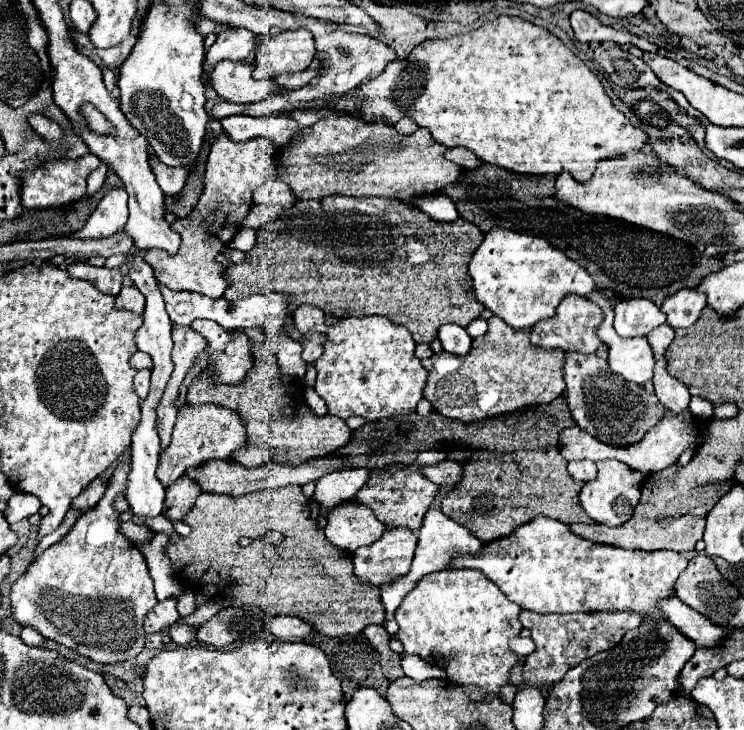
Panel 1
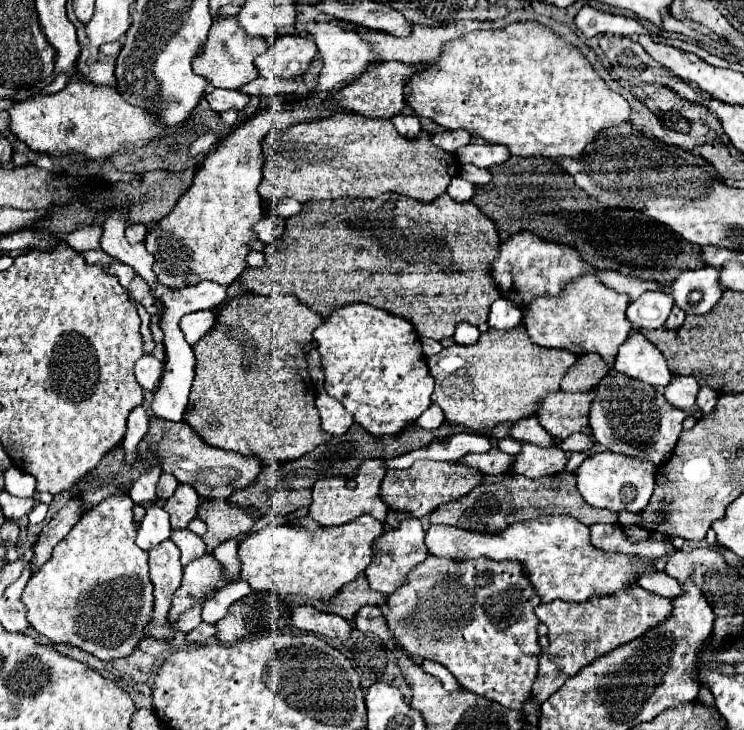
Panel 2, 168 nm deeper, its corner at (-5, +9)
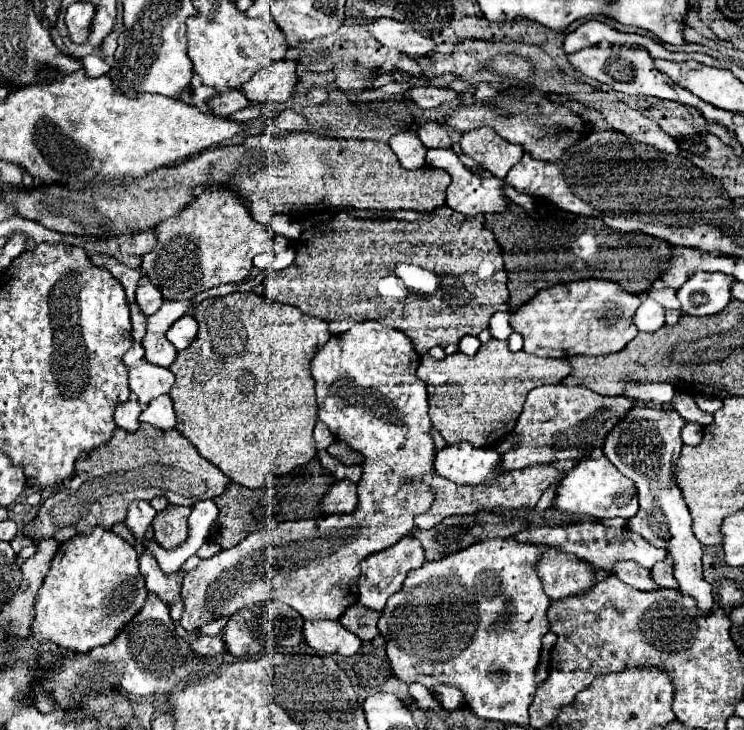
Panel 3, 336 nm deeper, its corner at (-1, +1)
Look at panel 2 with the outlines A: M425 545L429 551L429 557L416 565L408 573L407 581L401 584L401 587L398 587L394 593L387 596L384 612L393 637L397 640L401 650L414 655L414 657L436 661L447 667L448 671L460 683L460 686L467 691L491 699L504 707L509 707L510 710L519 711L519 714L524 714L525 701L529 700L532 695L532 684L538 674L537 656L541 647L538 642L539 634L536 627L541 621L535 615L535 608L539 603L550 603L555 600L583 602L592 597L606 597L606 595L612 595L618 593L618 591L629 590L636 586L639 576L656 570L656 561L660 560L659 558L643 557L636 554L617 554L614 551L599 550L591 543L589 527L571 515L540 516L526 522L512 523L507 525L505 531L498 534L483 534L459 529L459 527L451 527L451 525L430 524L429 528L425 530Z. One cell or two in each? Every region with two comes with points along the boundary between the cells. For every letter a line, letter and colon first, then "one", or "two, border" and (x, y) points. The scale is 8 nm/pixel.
A: two, border (429, 555), (452, 560), (483, 556), (494, 560), (515, 561), (519, 564), (540, 601)

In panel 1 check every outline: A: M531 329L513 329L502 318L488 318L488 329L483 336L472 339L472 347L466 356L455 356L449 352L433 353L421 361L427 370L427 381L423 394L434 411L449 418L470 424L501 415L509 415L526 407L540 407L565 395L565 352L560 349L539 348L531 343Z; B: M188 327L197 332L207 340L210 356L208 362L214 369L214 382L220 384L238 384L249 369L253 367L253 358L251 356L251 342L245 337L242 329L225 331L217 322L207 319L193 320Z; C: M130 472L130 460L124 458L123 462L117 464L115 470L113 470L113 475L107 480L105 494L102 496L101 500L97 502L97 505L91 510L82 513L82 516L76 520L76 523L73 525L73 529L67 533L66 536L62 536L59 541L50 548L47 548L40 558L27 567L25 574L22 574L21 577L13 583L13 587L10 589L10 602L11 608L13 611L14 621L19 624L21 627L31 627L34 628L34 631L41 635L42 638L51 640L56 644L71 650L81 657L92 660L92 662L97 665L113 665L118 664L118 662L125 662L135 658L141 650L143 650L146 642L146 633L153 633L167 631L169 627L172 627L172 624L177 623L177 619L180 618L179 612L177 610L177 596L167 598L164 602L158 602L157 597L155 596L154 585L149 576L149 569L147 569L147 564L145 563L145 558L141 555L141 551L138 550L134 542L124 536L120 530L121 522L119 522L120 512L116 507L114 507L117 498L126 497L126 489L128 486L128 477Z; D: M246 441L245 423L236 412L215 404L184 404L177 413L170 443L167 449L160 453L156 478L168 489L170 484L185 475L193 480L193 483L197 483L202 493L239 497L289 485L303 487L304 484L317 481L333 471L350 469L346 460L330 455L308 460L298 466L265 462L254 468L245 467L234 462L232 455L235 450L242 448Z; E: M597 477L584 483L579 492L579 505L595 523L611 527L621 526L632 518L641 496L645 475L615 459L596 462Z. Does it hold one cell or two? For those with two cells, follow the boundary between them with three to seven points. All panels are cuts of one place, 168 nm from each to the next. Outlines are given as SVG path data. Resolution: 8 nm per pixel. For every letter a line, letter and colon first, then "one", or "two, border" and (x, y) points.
A: one
B: one
C: two, border (158, 603), (148, 612), (143, 620), (143, 630), (145, 633)
D: two, border (231, 459), (206, 459), (198, 465), (189, 467), (184, 472), (185, 474)
E: one

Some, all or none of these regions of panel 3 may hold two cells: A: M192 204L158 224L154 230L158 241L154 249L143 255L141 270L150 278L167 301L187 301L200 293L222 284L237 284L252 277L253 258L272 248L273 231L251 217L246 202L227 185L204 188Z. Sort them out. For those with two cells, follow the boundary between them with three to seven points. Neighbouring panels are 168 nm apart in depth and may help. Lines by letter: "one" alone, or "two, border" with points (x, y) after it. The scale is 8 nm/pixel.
A: one

